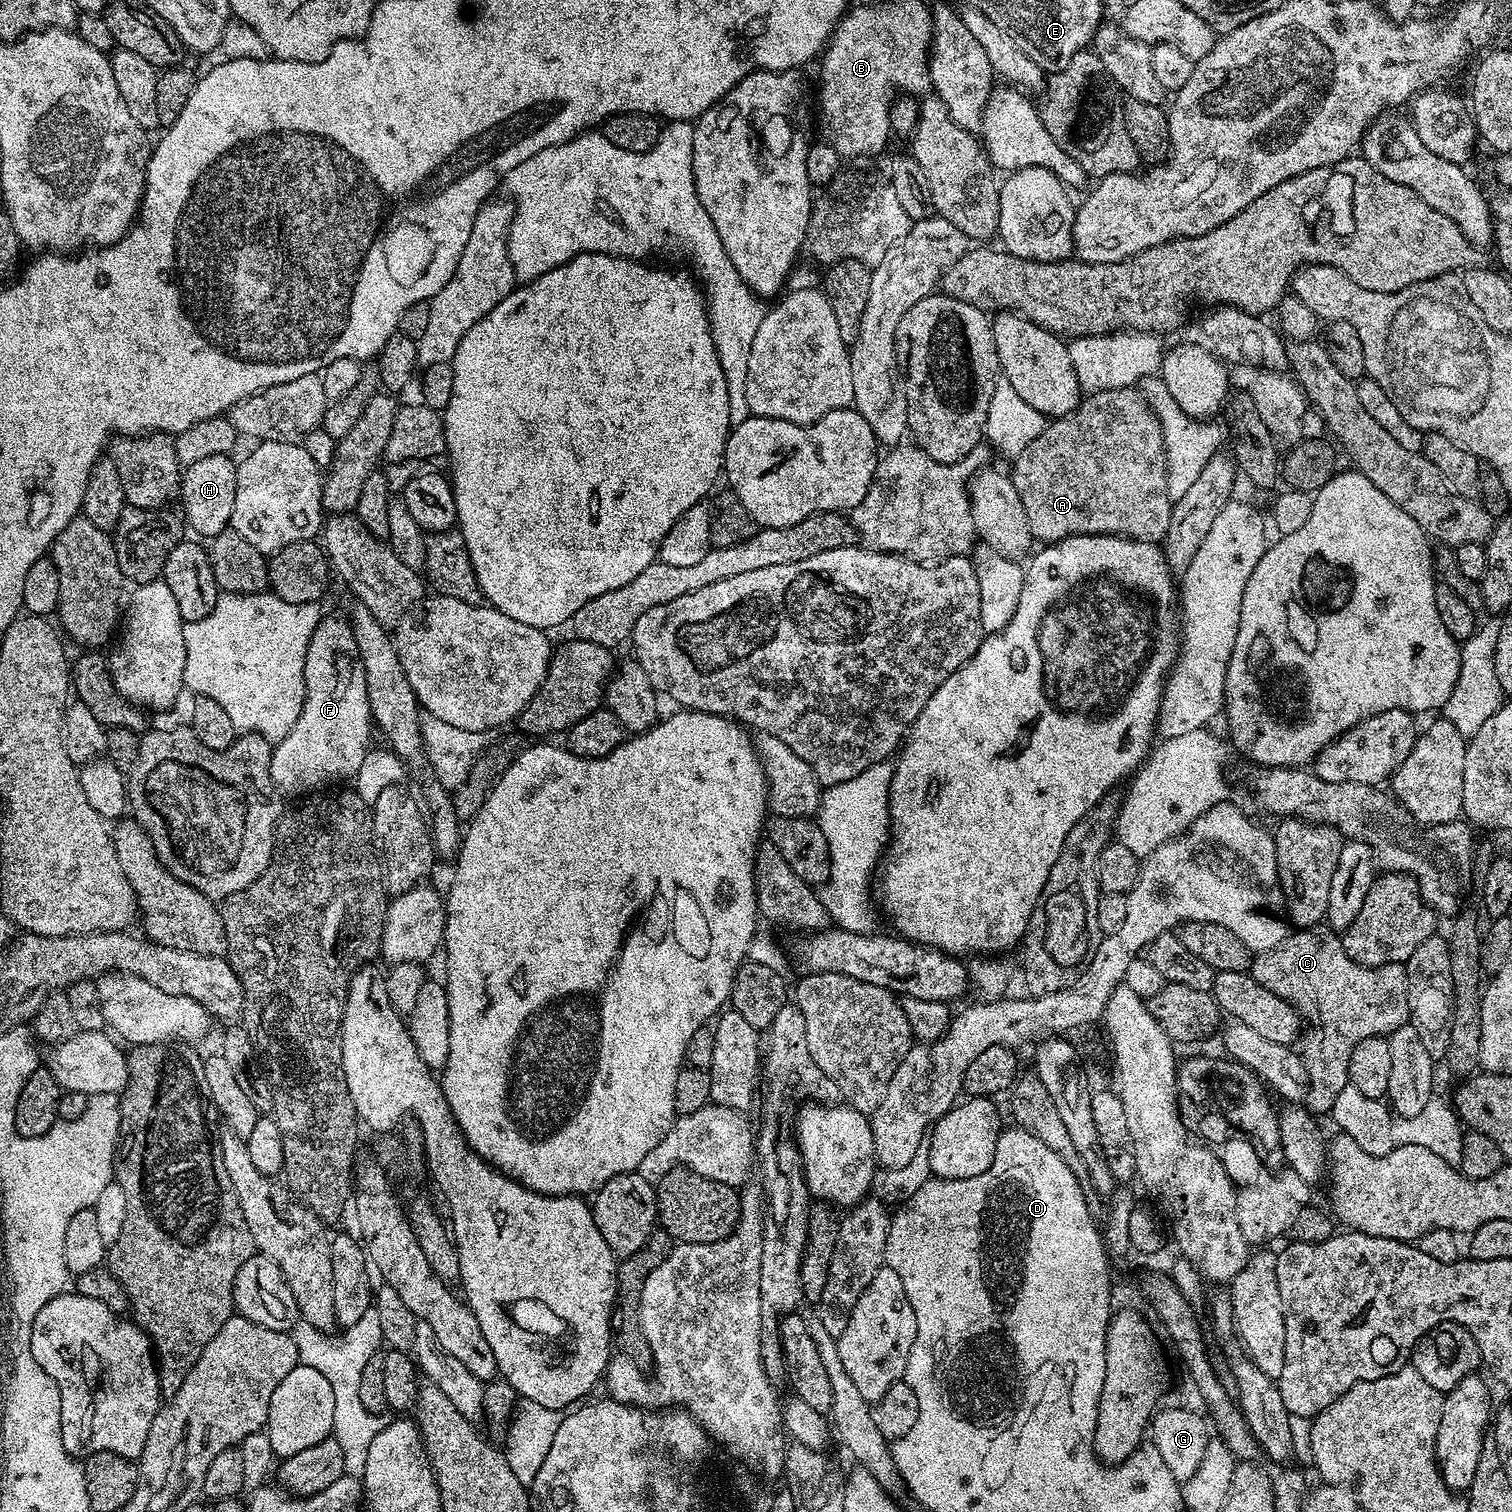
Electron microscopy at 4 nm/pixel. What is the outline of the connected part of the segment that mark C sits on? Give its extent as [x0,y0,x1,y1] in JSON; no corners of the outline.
[1250,930,1409,1114]

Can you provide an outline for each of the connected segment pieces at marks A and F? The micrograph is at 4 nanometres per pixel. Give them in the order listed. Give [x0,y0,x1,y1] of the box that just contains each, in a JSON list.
[[1010,387,1174,545],[272,615,373,794]]

